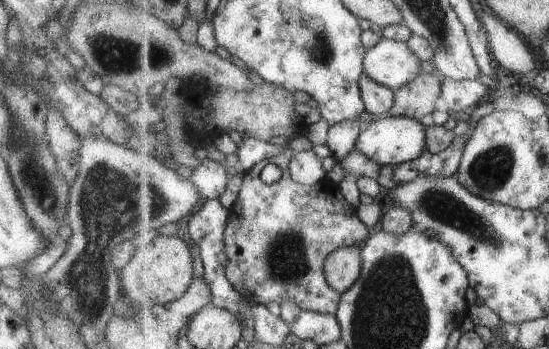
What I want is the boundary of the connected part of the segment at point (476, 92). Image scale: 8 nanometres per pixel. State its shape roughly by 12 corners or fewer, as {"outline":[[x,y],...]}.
{"outline":[[481,80],[443,81],[442,97],[453,111],[488,99]]}

